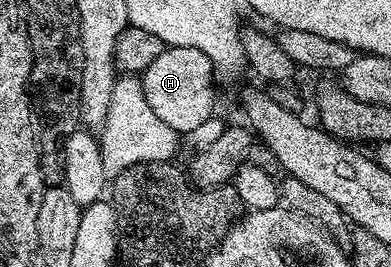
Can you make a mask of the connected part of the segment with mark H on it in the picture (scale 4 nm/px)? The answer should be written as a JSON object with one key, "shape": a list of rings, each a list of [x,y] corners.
{"shape":[[[168,47],[142,72],[141,84],[147,105],[179,135],[191,131],[214,116],[217,79],[213,62],[199,49]]]}

